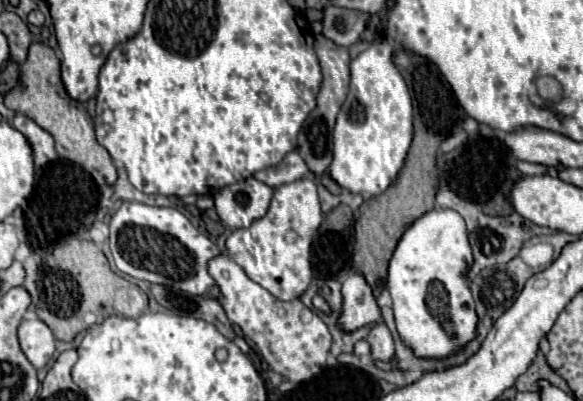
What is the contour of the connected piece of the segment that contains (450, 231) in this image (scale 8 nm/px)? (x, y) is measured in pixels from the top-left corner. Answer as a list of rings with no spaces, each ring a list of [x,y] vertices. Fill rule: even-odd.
[[[430,210],[416,218],[402,234],[388,266],[386,286],[394,302],[396,328],[402,340],[424,358],[442,358],[456,352],[460,346],[476,336],[478,316],[474,314],[474,298],[466,286],[466,260],[472,260],[468,232],[462,216],[456,210]]]

